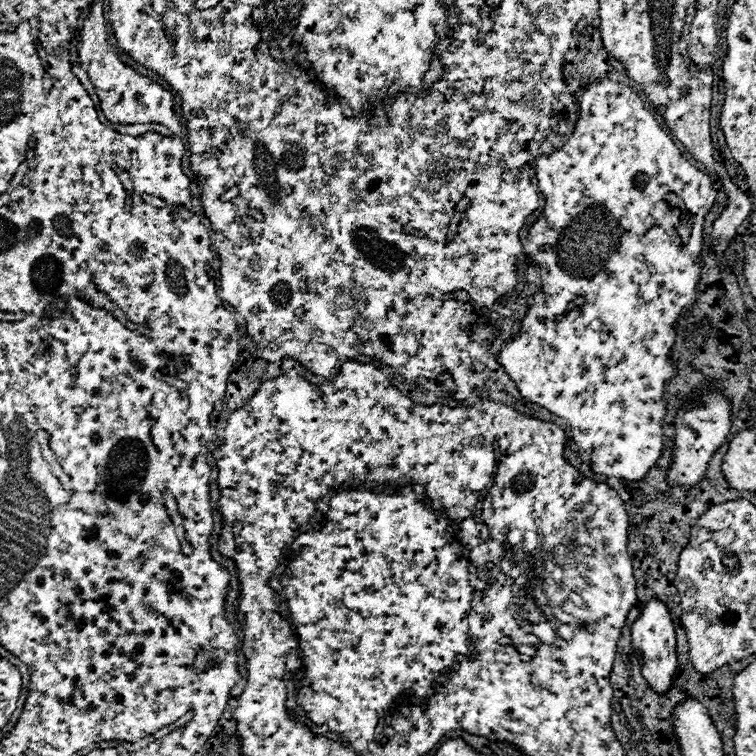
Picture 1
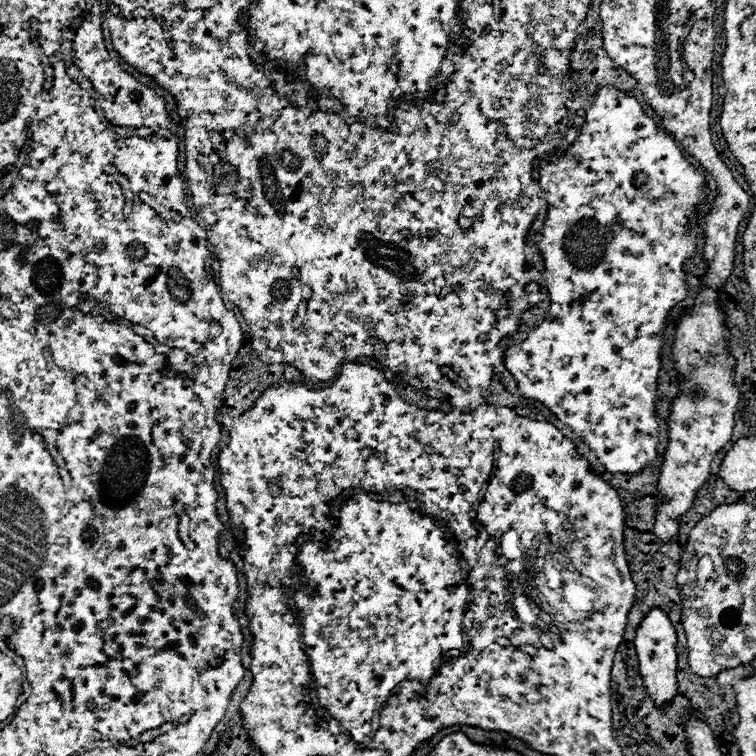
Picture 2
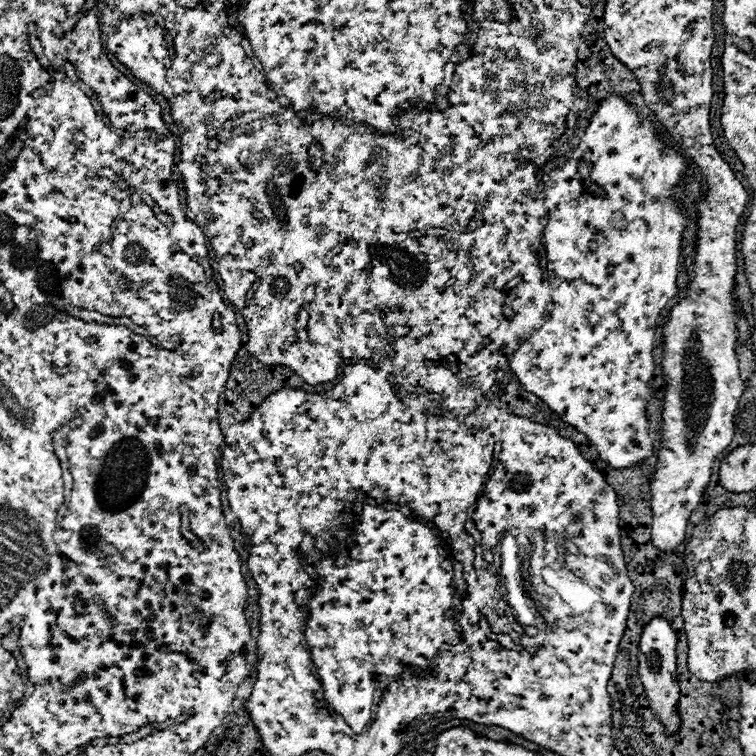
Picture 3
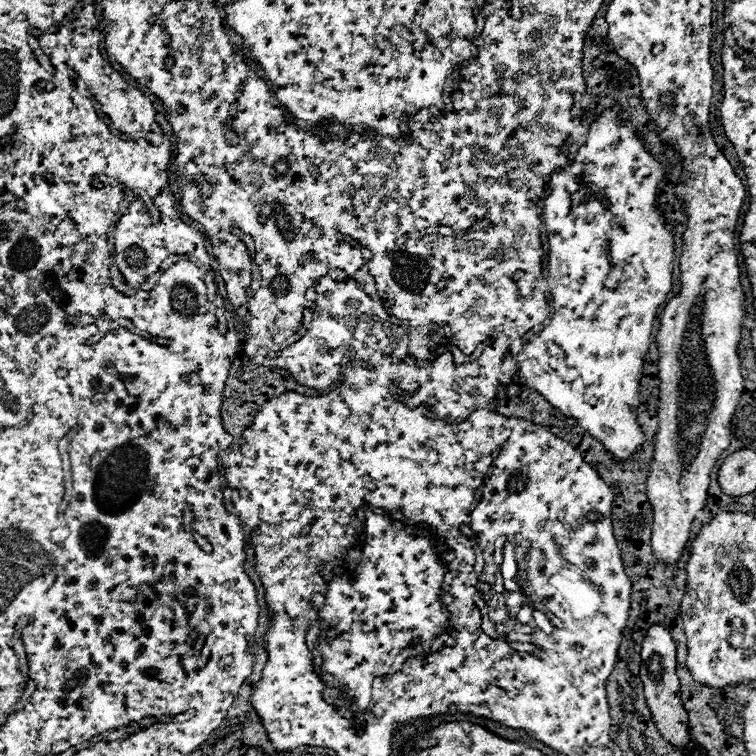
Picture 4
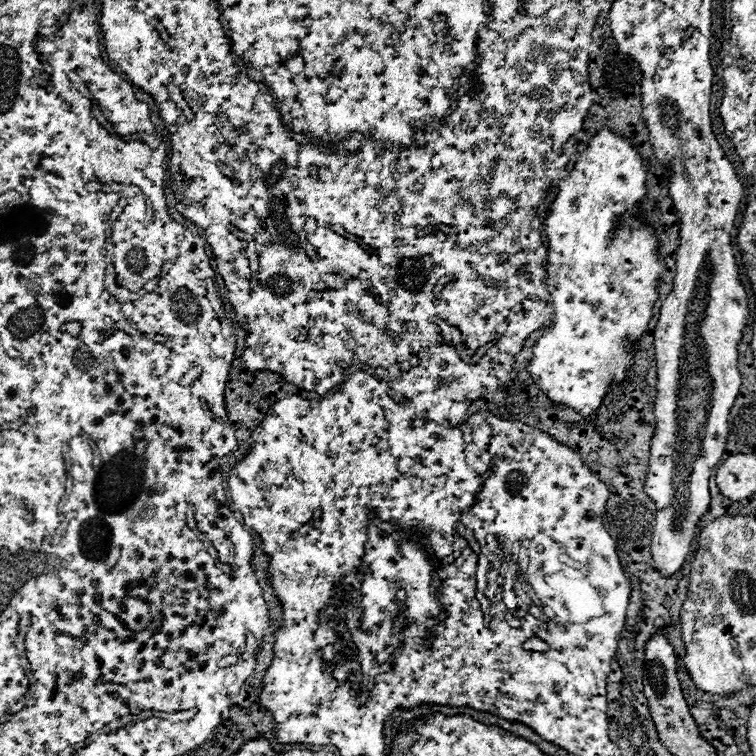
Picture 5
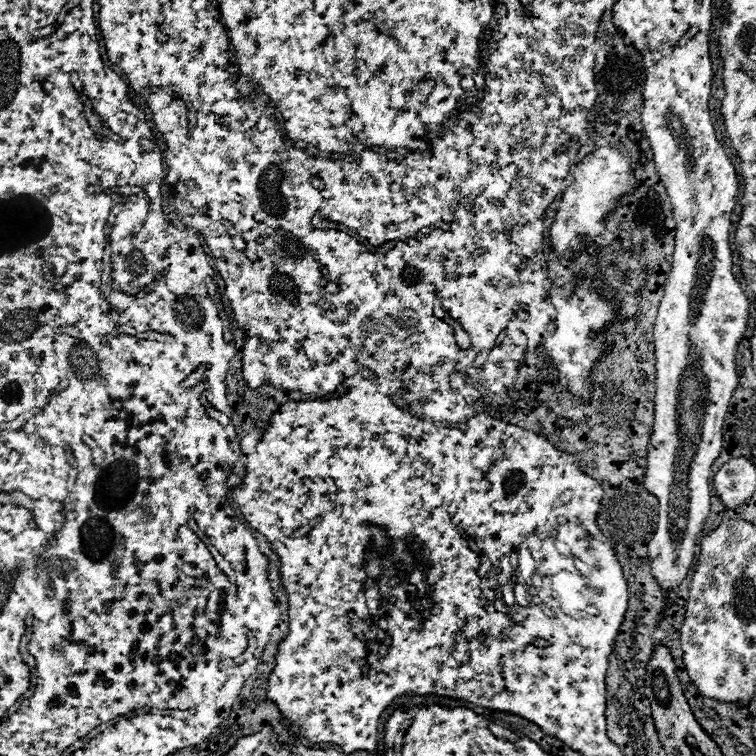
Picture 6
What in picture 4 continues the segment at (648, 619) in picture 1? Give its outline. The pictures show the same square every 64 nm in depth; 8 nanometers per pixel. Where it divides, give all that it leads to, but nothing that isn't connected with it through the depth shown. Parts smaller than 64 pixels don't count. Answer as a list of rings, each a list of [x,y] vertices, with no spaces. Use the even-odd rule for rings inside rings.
[[[654,624],[648,628],[642,640],[640,656],[642,656],[640,678],[644,684],[644,696],[648,700],[652,718],[660,734],[664,734],[664,740],[668,740],[674,746],[686,746],[688,744],[688,718],[680,700],[680,682],[676,676],[676,644],[670,632],[662,624]]]

